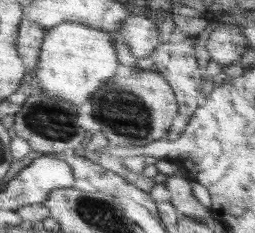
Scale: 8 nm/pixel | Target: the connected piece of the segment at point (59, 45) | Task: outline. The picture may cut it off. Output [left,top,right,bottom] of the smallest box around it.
[33,22,120,105]

